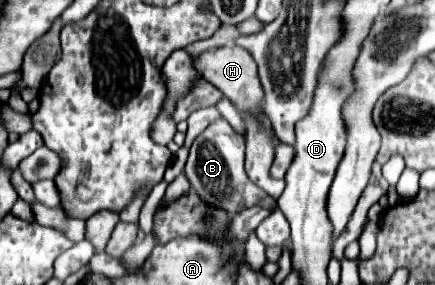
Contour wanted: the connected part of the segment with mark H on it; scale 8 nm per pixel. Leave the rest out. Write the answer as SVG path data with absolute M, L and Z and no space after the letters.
M222 46L222 48L206 50L194 58L194 66L202 74L202 78L208 80L210 84L214 84L226 98L230 98L230 102L234 102L238 110L250 112L250 114L256 114L260 110L264 92L262 92L262 84L258 80L256 62L252 58L252 54L248 54L248 50L244 50L240 46L232 46L232 48Z

